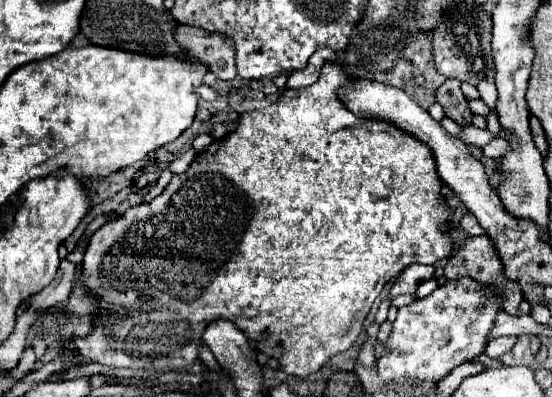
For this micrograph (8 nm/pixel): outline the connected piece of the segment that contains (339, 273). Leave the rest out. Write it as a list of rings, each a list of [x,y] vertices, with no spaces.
[[[324,63],[320,79],[314,85],[304,89],[286,89],[280,99],[266,109],[242,113],[236,129],[218,139],[218,143],[214,141],[208,151],[196,155],[184,173],[172,175],[170,183],[158,197],[154,197],[150,203],[130,207],[122,217],[108,221],[92,235],[82,261],[82,281],[88,293],[92,293],[100,303],[100,321],[96,321],[96,329],[92,329],[88,337],[76,337],[74,345],[82,357],[106,367],[152,369],[162,373],[184,371],[198,361],[198,349],[204,343],[204,329],[216,319],[228,319],[250,341],[254,341],[258,351],[274,357],[284,373],[308,377],[324,367],[334,355],[352,347],[362,331],[362,323],[374,299],[392,277],[400,275],[412,263],[432,265],[450,257],[454,243],[448,239],[444,227],[450,221],[452,209],[448,209],[442,199],[442,183],[436,173],[432,151],[390,123],[378,119],[360,119],[350,113],[338,99],[338,89],[352,77],[342,69],[344,67],[340,63]]]

